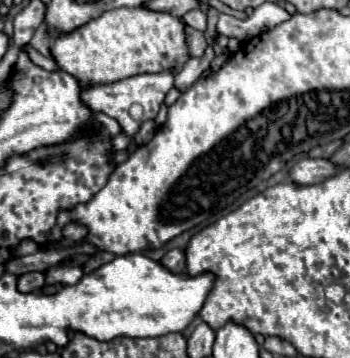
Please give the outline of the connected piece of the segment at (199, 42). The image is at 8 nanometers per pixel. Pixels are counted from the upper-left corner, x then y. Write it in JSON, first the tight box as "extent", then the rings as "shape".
{"extent":[185,26,207,56],"shape":[[[185,26],[187,30],[187,44],[191,46],[191,56],[203,56],[207,44],[205,44],[205,36],[199,30],[193,30],[189,26]]]}

